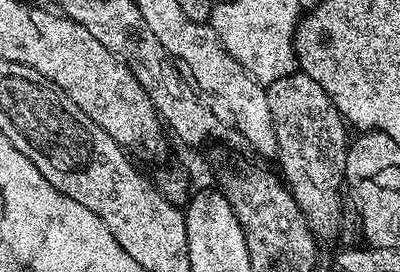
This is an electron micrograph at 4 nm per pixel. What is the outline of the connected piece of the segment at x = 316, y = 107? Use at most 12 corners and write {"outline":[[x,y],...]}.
{"outline":[[311,75],[268,85],[275,161],[318,242],[341,235],[347,122]]}

